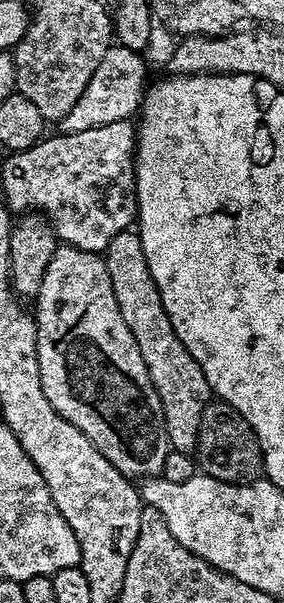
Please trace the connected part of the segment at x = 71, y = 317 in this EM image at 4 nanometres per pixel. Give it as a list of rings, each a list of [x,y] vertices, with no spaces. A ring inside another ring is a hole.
[[[59,245],[52,261],[48,261],[48,273],[44,273],[44,281],[40,281],[36,302],[38,304],[32,307],[32,314],[36,325],[36,357],[40,361],[40,385],[44,385],[44,397],[48,397],[48,401],[52,401],[52,409],[56,409],[56,413],[60,413],[60,417],[64,417],[64,421],[76,425],[76,429],[80,429],[80,433],[84,433],[84,437],[88,437],[88,441],[92,441],[92,445],[96,449],[100,449],[100,453],[104,453],[104,457],[108,461],[112,461],[112,465],[121,475],[127,477],[138,475],[137,477],[142,479],[161,476],[164,461],[172,450],[168,429],[164,425],[164,409],[160,405],[160,397],[152,385],[152,377],[148,377],[148,365],[144,365],[140,345],[136,345],[136,337],[132,337],[132,329],[128,329],[124,316],[120,313],[120,305],[116,305],[116,293],[112,293],[112,277],[108,277],[108,265],[105,258],[96,251]]]

